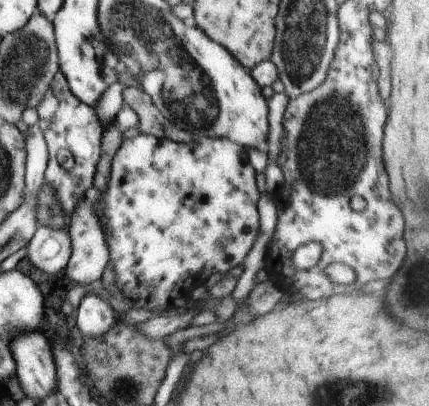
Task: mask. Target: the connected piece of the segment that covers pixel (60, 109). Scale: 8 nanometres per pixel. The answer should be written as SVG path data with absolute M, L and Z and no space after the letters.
M60 70L42 98L38 115L40 115L38 123L49 149L45 182L56 190L69 225L76 204L93 191L93 179L103 150L101 139L104 127L99 122L94 107L85 104L70 91L67 79Z

